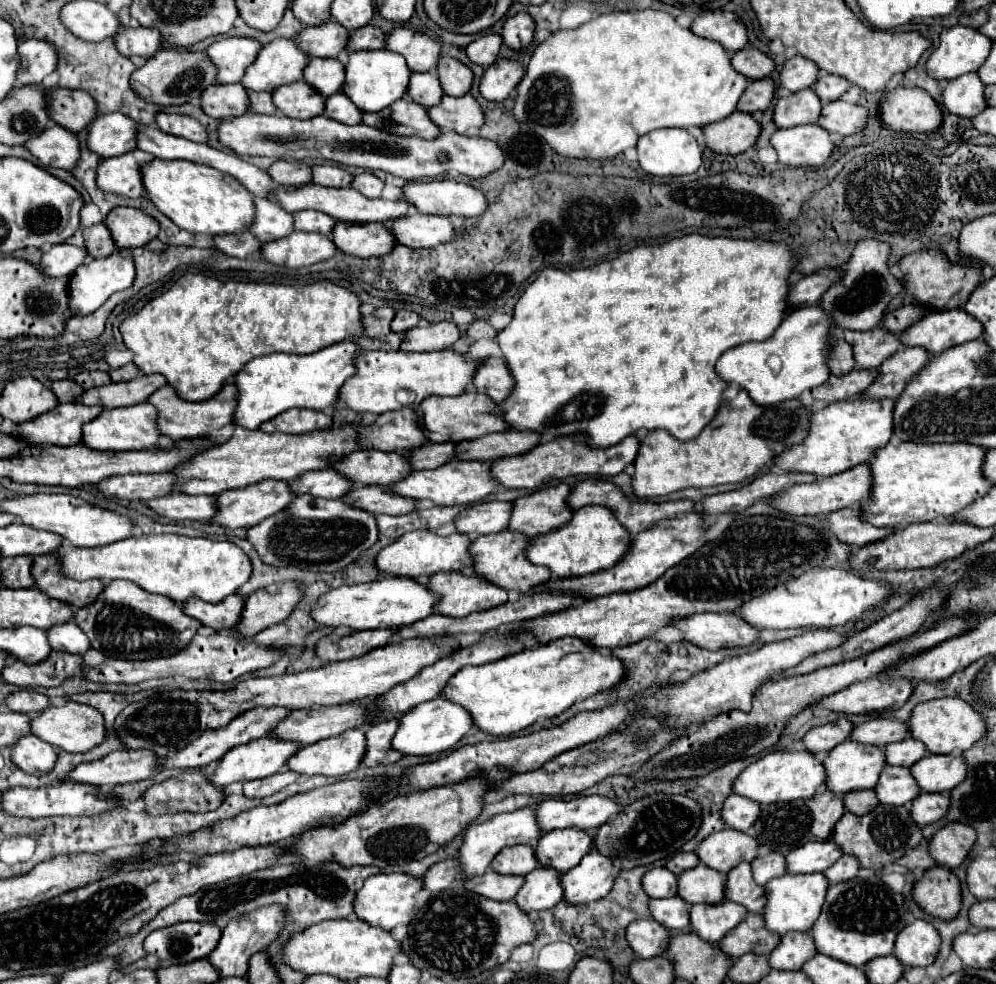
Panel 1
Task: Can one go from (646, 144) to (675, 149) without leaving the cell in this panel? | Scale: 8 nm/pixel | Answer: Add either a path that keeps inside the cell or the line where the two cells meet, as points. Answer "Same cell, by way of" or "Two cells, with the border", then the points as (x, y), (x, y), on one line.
Same cell, by way of (661, 146)

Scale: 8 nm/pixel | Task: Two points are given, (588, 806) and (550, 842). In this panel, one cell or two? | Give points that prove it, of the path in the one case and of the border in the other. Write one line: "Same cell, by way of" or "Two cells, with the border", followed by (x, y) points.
Two cells, with the border (543, 833), (551, 832), (552, 830), (557, 829), (575, 827), (579, 827), (580, 830), (585, 830), (586, 832), (592, 832)

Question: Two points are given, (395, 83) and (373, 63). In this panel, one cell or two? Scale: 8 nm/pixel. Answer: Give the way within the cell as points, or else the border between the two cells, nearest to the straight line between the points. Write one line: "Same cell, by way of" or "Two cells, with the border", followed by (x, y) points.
Same cell, by way of (390, 86)

